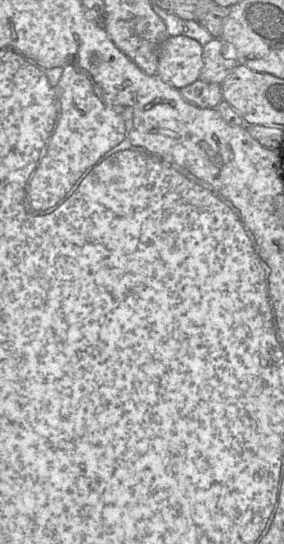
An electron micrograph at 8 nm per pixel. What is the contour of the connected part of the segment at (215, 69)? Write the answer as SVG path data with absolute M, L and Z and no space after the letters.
M213 38L203 46L203 68L200 80L222 84L239 62L233 59L225 59L222 56L222 47L228 43L221 38Z

